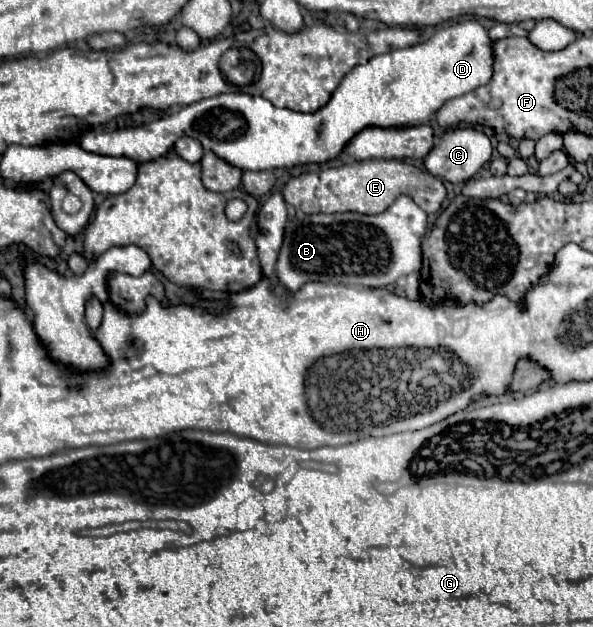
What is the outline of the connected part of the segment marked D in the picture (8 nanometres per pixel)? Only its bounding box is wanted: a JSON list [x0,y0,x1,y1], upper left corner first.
[81,20,493,170]

